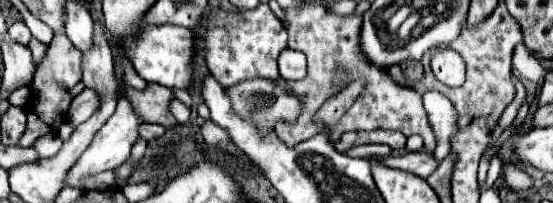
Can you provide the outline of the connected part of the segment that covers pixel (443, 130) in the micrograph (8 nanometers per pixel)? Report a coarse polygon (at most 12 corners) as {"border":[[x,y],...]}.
{"border":[[437,90],[423,94],[437,136],[435,160],[449,154],[457,112]]}

